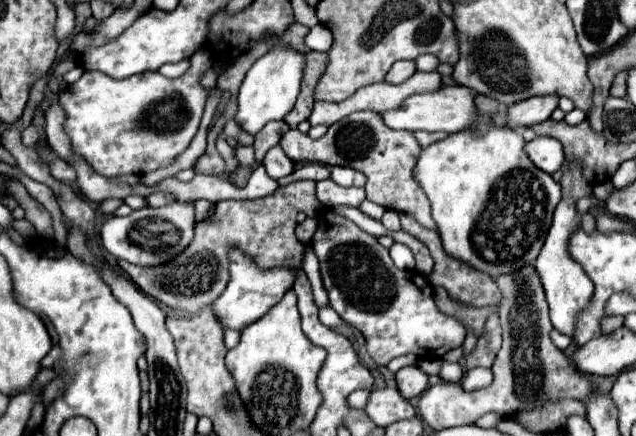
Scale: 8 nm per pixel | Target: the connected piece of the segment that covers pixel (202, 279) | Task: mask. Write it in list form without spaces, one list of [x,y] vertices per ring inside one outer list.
[[[295,181],[285,187],[279,187],[275,193],[261,197],[261,199],[219,201],[215,205],[217,221],[197,223],[193,243],[173,261],[153,267],[153,269],[145,269],[145,267],[131,265],[127,261],[119,261],[119,267],[133,279],[133,283],[145,295],[153,297],[161,305],[197,313],[203,305],[213,303],[225,291],[229,283],[227,249],[231,245],[251,255],[255,263],[263,269],[301,267],[307,245],[295,237],[299,211],[307,213],[309,217],[315,217],[319,215],[319,211],[323,211],[323,205],[315,197],[315,181]]]

